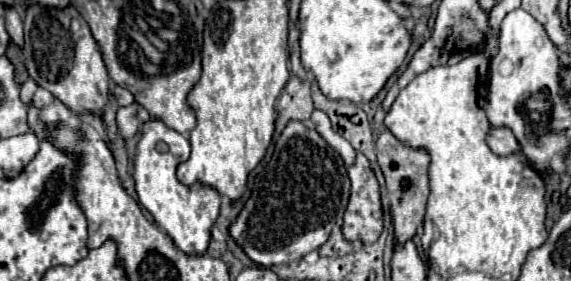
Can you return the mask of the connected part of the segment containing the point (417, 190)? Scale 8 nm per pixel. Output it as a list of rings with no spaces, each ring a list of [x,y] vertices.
[[[388,130],[382,132],[376,140],[376,156],[378,164],[386,178],[386,190],[390,198],[390,210],[394,218],[394,234],[396,242],[408,242],[412,240],[424,220],[424,208],[428,200],[428,152],[426,150],[412,150],[404,144],[400,144]]]

